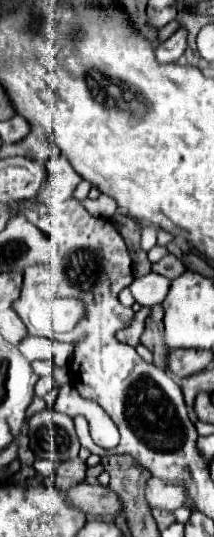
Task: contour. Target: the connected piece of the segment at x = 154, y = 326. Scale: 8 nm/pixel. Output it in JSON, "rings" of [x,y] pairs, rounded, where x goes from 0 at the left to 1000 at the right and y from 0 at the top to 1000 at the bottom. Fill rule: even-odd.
{"rings":[[[720,566],[701,574],[701,588],[682,592],[682,611],[673,611],[673,622],[654,629],[654,637],[710,652],[720,659],[720,678],[738,685],[776,685],[776,659],[785,659],[785,648],[776,641],[757,637],[757,615],[766,615],[766,603],[757,603],[757,588],[766,588],[766,574],[757,566]]]}

